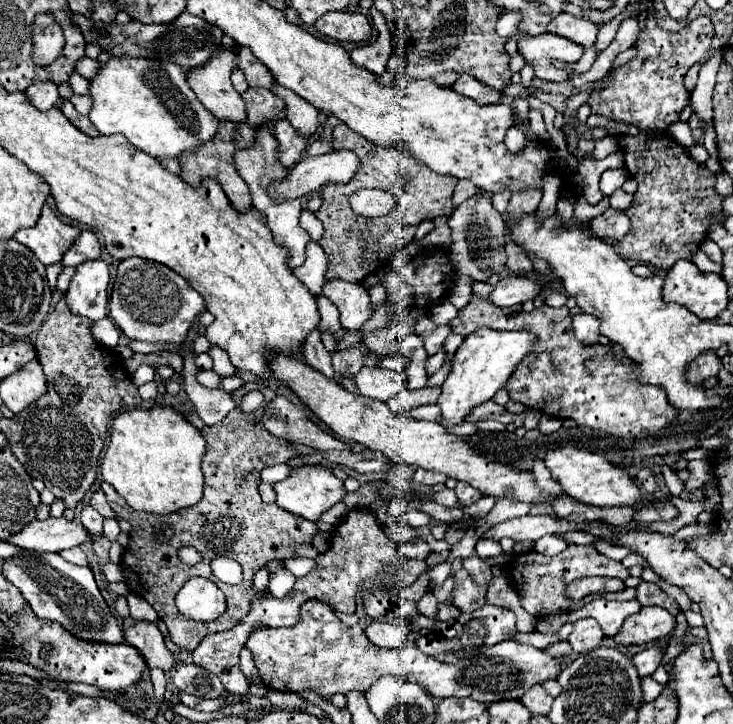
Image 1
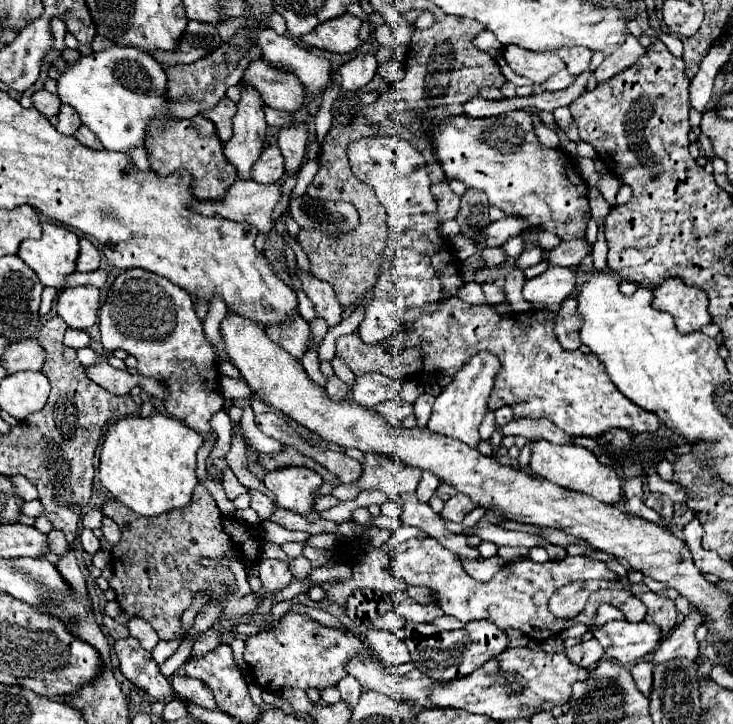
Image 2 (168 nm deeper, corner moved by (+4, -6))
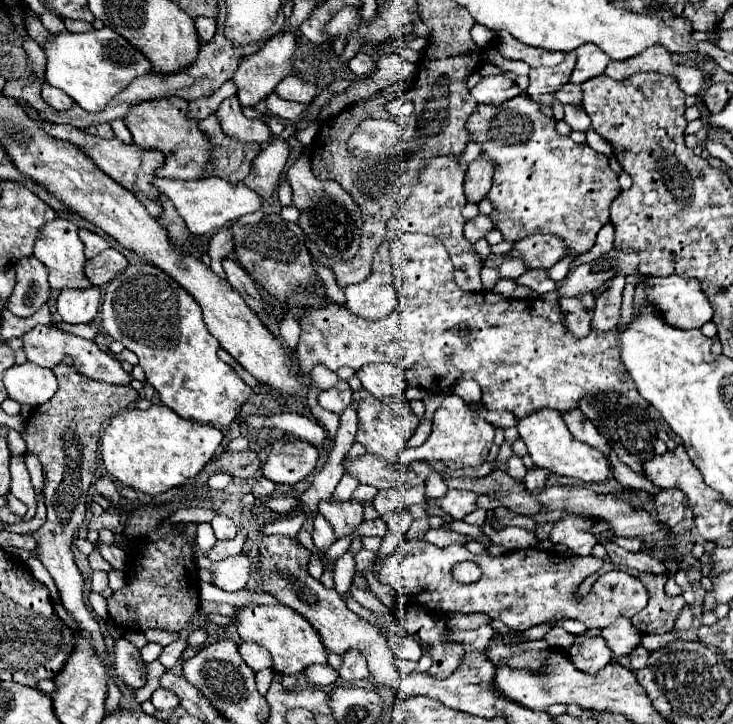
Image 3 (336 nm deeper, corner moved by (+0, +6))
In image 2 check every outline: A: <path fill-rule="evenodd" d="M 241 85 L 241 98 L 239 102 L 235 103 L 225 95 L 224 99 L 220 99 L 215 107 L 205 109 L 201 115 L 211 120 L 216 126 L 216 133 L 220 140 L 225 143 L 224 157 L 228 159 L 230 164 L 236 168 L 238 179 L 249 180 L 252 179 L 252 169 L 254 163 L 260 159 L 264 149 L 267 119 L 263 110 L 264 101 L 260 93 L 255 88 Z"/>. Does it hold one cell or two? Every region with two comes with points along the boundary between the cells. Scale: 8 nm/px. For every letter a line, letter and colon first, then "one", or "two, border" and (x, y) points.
A: two, border (237, 103), (236, 112), (232, 118), (232, 134), (224, 142)

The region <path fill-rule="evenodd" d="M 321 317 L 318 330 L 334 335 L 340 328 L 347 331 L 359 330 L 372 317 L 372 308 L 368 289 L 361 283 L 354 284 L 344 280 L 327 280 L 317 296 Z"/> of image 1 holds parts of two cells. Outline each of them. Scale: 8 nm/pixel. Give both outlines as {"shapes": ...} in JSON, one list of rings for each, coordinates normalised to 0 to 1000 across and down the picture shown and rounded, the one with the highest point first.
{"shapes":[[[[446,387],[438,406],[457,420],[462,430],[465,453],[473,457],[490,456],[510,434],[502,399],[495,398],[492,391]]],[[[439,406],[432,409],[432,419],[438,438],[432,454],[438,460],[450,459],[456,463],[456,460],[465,453],[462,430],[458,427],[457,420]]]]}

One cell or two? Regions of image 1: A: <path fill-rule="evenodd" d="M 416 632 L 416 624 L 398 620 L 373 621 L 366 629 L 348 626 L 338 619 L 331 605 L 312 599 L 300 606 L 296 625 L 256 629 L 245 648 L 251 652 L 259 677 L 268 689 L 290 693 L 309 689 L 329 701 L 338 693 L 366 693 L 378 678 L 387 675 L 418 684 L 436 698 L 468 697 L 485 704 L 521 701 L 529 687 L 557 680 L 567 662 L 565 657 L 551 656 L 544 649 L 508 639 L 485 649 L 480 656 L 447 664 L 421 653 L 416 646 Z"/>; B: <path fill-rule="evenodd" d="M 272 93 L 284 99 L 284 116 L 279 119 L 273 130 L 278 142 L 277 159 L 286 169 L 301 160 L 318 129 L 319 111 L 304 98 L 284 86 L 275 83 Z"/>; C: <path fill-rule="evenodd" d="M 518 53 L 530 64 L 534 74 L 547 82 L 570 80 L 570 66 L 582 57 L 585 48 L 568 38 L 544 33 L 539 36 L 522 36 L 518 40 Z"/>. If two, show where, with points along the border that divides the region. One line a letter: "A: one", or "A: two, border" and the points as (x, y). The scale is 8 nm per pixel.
A: two, border (410, 625), (404, 644), (398, 648), (386, 648), (375, 645), (365, 635), (364, 629)
B: two, border (282, 117), (300, 134), (310, 138)
C: one

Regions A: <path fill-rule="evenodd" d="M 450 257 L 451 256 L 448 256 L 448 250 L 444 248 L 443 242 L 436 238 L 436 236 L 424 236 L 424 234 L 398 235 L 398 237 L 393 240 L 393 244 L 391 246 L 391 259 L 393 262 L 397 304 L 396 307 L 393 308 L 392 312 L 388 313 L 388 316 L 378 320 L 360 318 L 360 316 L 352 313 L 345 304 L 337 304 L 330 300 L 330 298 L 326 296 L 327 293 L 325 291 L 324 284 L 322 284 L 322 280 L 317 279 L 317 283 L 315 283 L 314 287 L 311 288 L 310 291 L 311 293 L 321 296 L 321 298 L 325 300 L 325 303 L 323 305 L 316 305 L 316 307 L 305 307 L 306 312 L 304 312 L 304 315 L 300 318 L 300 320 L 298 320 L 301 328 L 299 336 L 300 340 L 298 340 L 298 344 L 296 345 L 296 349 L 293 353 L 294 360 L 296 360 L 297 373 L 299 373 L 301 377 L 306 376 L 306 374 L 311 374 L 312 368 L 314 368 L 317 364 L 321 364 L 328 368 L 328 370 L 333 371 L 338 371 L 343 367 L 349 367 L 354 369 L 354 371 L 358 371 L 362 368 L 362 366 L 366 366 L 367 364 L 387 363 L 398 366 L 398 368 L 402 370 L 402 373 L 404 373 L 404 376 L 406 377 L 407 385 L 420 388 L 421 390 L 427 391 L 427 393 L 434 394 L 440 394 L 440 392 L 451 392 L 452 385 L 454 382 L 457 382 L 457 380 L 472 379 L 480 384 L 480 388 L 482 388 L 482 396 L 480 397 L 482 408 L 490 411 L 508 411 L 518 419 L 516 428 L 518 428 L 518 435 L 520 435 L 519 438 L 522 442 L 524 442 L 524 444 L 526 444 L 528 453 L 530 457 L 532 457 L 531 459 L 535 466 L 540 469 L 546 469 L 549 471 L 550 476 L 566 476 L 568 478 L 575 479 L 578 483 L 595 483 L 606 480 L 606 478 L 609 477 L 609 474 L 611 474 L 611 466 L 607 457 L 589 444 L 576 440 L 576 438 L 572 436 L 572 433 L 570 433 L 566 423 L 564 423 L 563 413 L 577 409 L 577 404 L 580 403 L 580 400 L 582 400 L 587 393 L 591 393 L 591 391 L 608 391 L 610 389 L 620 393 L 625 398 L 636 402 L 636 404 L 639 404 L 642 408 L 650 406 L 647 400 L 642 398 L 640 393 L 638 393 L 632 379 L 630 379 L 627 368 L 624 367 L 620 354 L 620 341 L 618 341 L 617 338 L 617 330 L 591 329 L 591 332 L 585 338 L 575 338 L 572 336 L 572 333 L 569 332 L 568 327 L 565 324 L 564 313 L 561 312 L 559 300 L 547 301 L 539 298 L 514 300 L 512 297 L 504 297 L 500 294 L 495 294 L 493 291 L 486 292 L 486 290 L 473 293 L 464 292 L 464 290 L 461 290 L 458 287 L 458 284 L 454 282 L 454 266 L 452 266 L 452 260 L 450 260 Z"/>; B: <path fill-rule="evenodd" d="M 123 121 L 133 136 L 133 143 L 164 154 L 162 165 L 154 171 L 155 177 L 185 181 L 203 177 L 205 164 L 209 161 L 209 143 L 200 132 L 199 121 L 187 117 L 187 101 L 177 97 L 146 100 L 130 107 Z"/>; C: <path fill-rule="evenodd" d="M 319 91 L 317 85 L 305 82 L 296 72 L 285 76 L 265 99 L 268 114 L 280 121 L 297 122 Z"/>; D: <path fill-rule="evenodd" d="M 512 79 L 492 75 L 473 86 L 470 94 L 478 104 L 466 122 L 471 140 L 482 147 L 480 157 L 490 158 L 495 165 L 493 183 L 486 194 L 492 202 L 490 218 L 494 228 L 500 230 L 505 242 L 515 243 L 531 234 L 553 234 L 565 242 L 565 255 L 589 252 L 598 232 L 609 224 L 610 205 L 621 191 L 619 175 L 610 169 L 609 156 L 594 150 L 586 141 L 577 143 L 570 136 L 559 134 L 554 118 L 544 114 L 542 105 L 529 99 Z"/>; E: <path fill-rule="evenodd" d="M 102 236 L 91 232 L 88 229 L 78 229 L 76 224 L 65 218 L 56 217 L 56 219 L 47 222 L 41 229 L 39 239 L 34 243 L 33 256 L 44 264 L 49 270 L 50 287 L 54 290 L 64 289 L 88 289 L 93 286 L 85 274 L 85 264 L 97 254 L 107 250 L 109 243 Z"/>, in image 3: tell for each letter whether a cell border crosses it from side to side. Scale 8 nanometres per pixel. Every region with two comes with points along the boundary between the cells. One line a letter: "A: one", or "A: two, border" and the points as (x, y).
A: two, border (563, 412), (551, 407), (539, 407), (518, 419)
B: one
C: two, border (274, 93), (285, 99), (301, 102), (305, 105)
D: two, border (522, 92), (499, 104), (478, 103)
E: two, border (79, 230), (78, 237), (83, 243), (84, 254), (87, 258)

